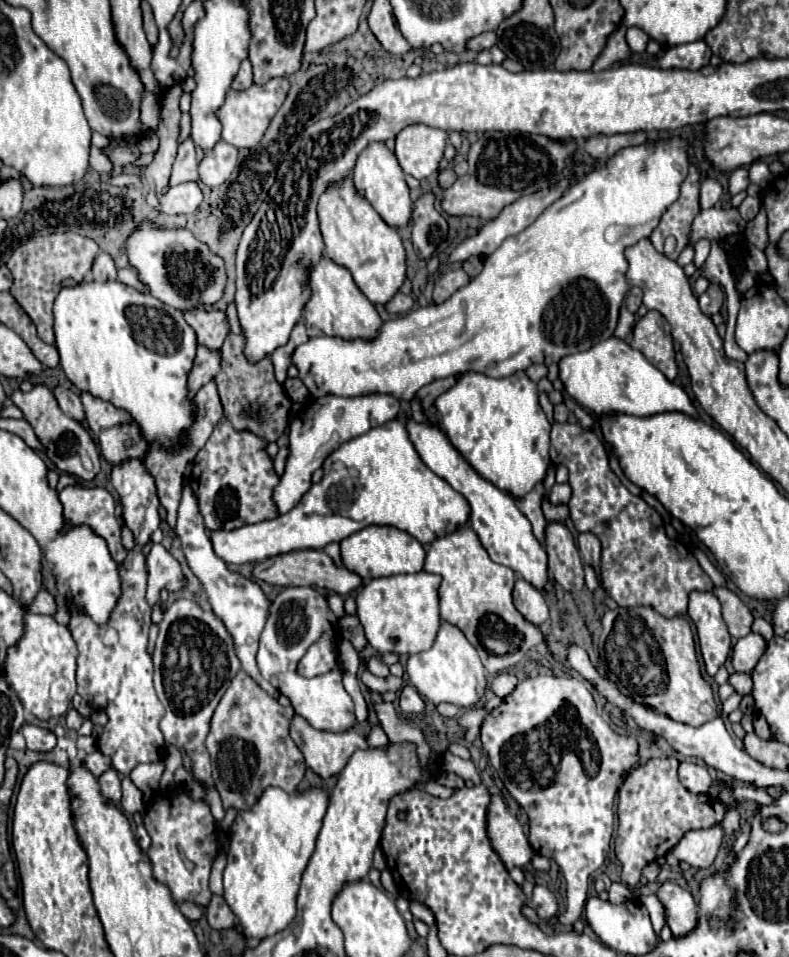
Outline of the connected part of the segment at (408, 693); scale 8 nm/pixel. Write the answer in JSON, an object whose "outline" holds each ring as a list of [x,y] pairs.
{"outline":[[[405,685],[401,691],[403,691],[403,693],[401,693],[401,699],[399,699],[401,711],[405,711],[405,713],[421,713],[421,711],[425,711],[425,701],[423,701],[423,697],[417,693],[415,687]]]}

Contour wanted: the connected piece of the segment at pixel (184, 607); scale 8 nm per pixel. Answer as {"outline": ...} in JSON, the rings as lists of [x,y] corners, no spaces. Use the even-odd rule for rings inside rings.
{"outline":[[[183,597],[173,601],[159,623],[159,637],[153,651],[155,665],[155,691],[165,705],[161,719],[161,731],[165,741],[175,747],[185,747],[193,759],[195,781],[205,781],[211,813],[217,821],[223,821],[225,809],[211,779],[211,759],[205,749],[205,737],[209,733],[211,715],[227,691],[231,679],[241,669],[241,663],[233,649],[233,639],[223,621],[209,609],[203,609],[195,599]]]}

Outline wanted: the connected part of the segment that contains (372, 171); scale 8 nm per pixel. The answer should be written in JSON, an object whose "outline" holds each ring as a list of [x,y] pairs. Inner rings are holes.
{"outline":[[[369,143],[353,169],[353,183],[373,207],[383,217],[383,221],[391,227],[403,227],[411,219],[411,199],[409,199],[409,187],[405,183],[405,175],[397,163],[397,157],[393,151],[387,149],[385,143]]]}

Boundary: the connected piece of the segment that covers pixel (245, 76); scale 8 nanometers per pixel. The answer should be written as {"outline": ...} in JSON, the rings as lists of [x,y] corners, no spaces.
{"outline":[[[245,59],[243,63],[241,63],[241,67],[239,67],[239,73],[237,73],[237,77],[235,77],[235,81],[233,81],[233,89],[235,91],[245,91],[245,89],[249,89],[253,85],[253,71],[251,71],[251,61],[249,59]]]}

